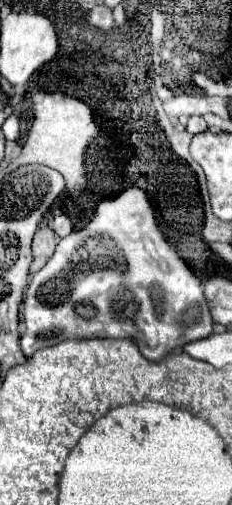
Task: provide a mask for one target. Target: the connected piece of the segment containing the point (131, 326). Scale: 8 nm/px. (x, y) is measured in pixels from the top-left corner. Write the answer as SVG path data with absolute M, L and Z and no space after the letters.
M129 187L119 197L101 201L95 207L91 221L83 229L77 229L59 241L47 265L33 275L25 293L21 317L25 325L25 333L21 337L25 357L33 357L35 351L67 339L81 341L93 337L131 337L143 357L149 361L161 361L173 349L205 339L213 333L213 321L203 295L201 279L167 243L159 229L153 205L147 193L139 187Z

